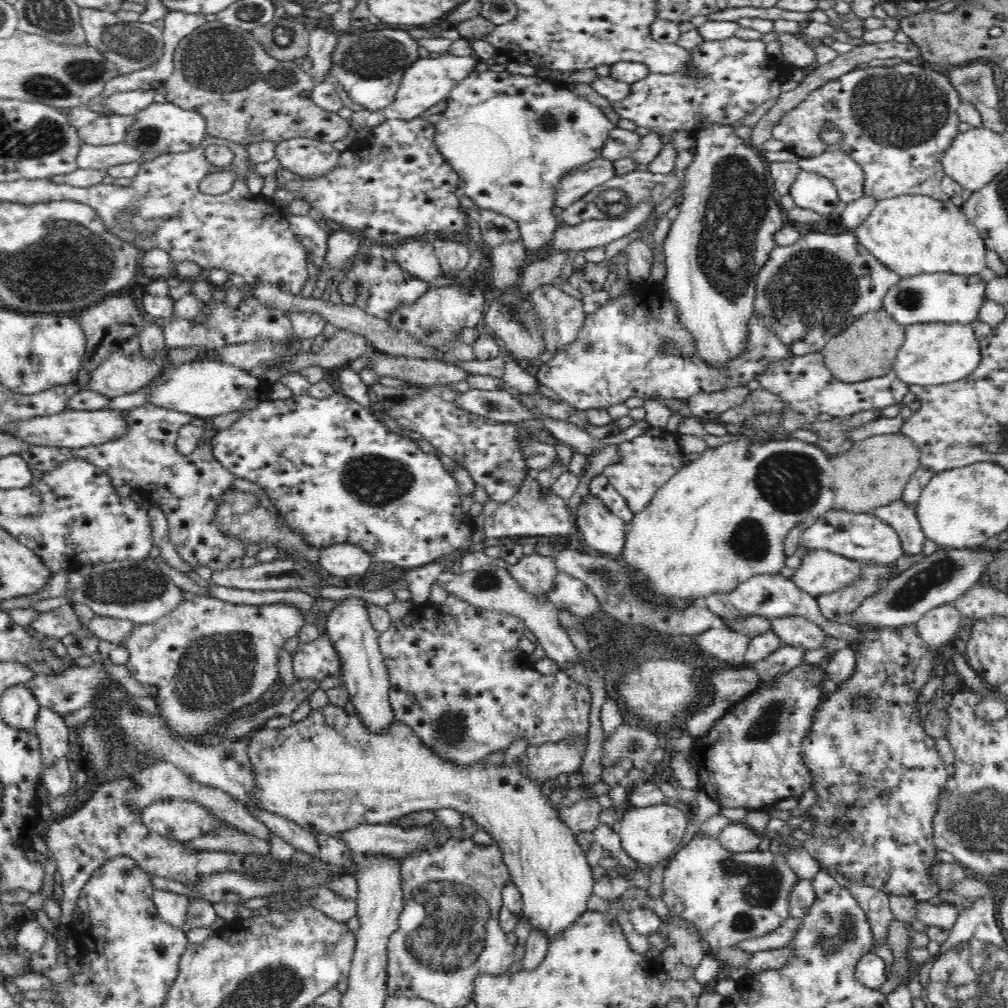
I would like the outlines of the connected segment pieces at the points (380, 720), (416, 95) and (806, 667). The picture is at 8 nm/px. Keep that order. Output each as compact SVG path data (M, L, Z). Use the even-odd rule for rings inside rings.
M358 597L340 600L327 616L325 634L342 661L344 686L349 693L350 702L356 707L356 716L363 721L366 730L380 735L386 728L396 724L396 718L390 705L389 673L379 648L379 633L370 623L370 614L365 604Z
M444 52L427 58L419 57L406 68L393 101L383 108L387 119L412 120L420 117L428 108L436 106L440 100L445 100L455 85L470 76L480 59L472 56L454 56Z
M802 663L802 664L800 664L800 665L799 665L799 666L798 666L798 667L797 667L797 668L794 668L794 669L793 669L793 670L792 670L792 671L791 671L791 672L788 672L788 673L787 673L787 674L786 674L786 675L781 675L781 676L780 676L780 678L778 678L778 682L772 682L772 686L770 686L770 688L762 688L762 686L760 686L760 690L758 690L758 689L757 689L757 690L756 690L756 692L754 692L754 693L753 693L753 694L750 694L750 696L746 696L746 698L744 698L744 700L741 700L741 702L738 702L738 703L737 703L737 704L736 704L736 705L735 705L735 706L734 706L734 707L733 707L733 708L732 708L732 709L731 709L731 710L730 710L730 711L729 711L729 712L728 712L728 713L727 713L727 714L726 714L726 715L725 715L725 716L724 716L724 717L723 717L723 718L722 718L722 719L721 719L721 720L718 720L718 721L716 721L716 724L714 724L714 727L713 727L713 728L712 728L712 729L710 729L710 730L708 730L708 732L706 732L706 734L704 734L704 736L700 736L700 737L696 737L696 738L695 738L695 741L694 741L694 746L693 746L693 751L692 751L692 755L693 755L693 758L694 758L694 763L695 763L695 764L696 764L696 766L697 766L697 767L698 767L698 778L700 778L700 781L699 781L699 785L698 785L698 787L700 787L700 788L701 788L701 789L703 789L703 790L704 790L704 791L705 791L705 792L706 792L706 793L707 793L707 794L708 794L708 796L709 796L709 797L710 797L710 798L712 798L712 799L713 799L713 800L715 800L715 801L716 801L716 802L718 802L718 803L719 803L719 804L720 804L720 805L721 805L721 806L722 806L722 807L723 807L723 808L748 808L748 809L749 809L749 810L750 810L750 811L758 811L758 810L767 810L767 809L769 809L769 808L772 808L772 807L773 807L773 806L774 806L774 804L775 804L775 803L776 803L776 802L777 802L777 801L778 801L778 800L779 800L779 799L788 799L788 798L794 798L794 799L800 799L800 798L802 798L802 797L804 797L804 796L805 796L805 793L806 793L806 792L807 792L807 791L808 791L808 790L809 790L809 789L810 789L810 788L811 788L811 786L812 786L812 783L813 783L813 781L812 781L812 772L810 772L810 771L809 771L809 770L807 770L807 768L806 768L806 765L805 765L805 764L804 764L804 761L803 761L803 758L802 758L802 747L801 747L801 744L802 744L802 741L803 741L803 740L804 740L804 739L805 739L805 736L806 736L806 735L807 735L807 734L808 734L808 732L810 732L810 729L812 729L812 724L814 724L814 712L818 712L818 708L820 708L820 707L821 707L821 704L822 704L822 699L825 699L825 698L826 698L826 695L824 695L824 698L822 698L822 688L820 688L820 680L822 680L822 681L824 681L824 678L828 678L828 677L826 677L826 676L824 676L824 672L822 672L822 670L818 670L818 668L816 668L816 666L810 666L810 664L809 664L809 663Z

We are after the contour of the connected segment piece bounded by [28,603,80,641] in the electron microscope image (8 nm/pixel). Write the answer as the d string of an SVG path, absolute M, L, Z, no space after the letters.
M74 603L64 604L43 615L40 613L40 616L28 627L36 629L40 635L50 637L51 640L61 641L68 634L80 630L80 621L72 604Z

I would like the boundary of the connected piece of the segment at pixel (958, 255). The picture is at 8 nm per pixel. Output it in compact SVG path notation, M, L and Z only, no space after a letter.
M921 194L916 195L903 195L891 197L890 199L880 200L874 211L870 214L870 216L866 217L866 220L858 226L858 228L854 229L852 233L858 238L858 243L866 249L870 251L872 256L875 256L886 268L897 272L904 278L908 278L917 274L932 274L932 272L950 272L963 274L964 276L972 276L972 274L978 274L982 272L984 268L986 268L986 244L984 240L981 238L981 235L978 233L978 230L969 222L966 216L961 211L961 208L954 206L951 201L942 201L930 199L930 196L923 196Z

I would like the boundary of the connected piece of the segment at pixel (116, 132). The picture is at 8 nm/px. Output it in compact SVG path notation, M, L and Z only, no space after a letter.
M102 114L94 122L78 128L81 144L102 146L124 142L126 130L134 124L134 115Z

